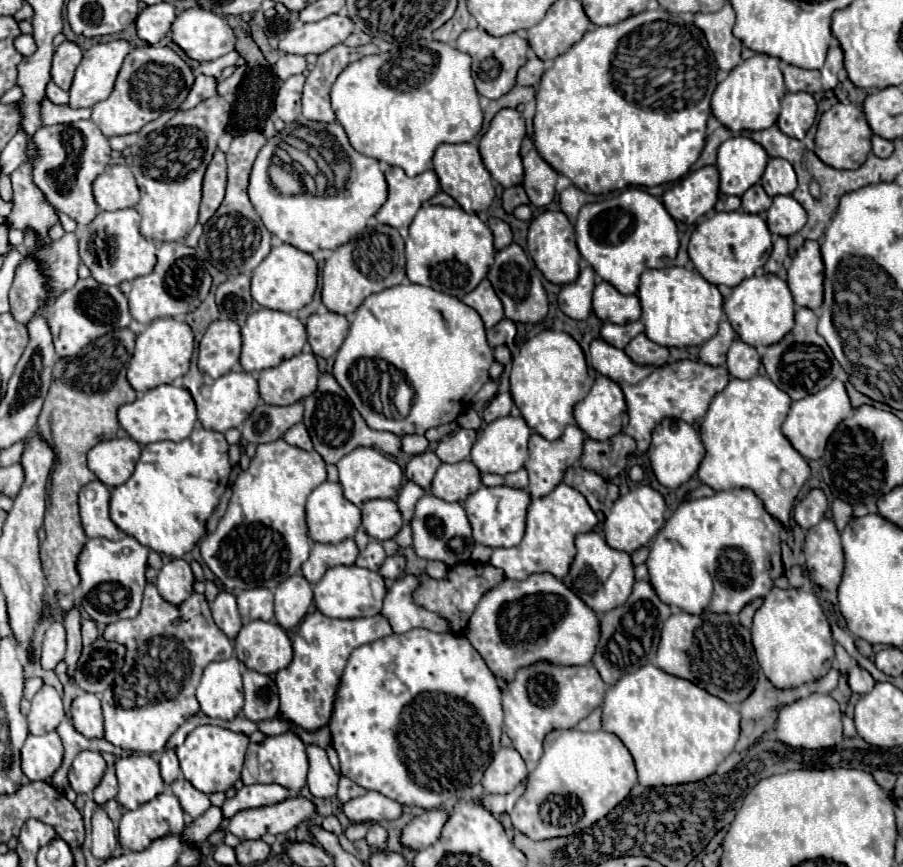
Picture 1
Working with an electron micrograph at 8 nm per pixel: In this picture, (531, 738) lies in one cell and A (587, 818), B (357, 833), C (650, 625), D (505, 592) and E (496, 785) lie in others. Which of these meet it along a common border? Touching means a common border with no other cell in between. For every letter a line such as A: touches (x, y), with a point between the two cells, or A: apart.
A: touches (544, 739)
B: apart
C: touches (599, 674)
D: touches (547, 661)
E: touches (519, 754)

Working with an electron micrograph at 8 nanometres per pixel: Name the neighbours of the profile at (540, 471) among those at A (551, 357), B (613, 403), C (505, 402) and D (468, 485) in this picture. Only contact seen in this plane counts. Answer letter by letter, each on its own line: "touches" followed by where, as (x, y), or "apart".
A: touches (550, 439)
B: touches (581, 429)
C: apart
D: apart

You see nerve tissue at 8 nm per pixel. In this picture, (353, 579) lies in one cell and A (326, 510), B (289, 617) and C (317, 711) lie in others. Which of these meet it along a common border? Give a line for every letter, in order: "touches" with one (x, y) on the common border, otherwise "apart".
A: apart
B: touches (312, 596)
C: touches (343, 618)

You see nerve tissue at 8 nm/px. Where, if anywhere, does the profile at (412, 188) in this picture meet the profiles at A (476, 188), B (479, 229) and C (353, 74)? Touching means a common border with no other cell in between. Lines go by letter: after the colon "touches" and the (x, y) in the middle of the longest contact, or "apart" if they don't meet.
A: touches (437, 178)
B: touches (416, 213)
C: touches (405, 171)

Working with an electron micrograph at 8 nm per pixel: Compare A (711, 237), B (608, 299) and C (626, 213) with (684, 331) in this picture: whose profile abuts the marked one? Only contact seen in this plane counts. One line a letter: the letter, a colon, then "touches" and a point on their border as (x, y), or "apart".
A: touches (704, 277)
B: touches (640, 305)
C: touches (648, 269)

